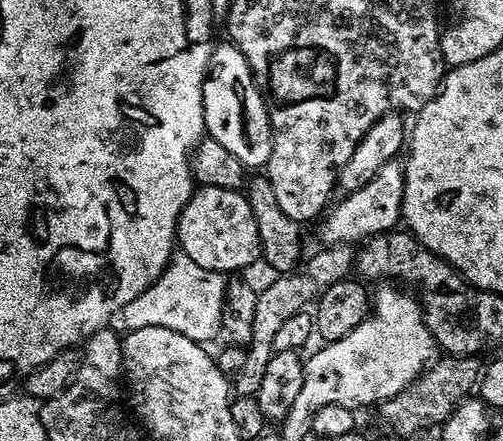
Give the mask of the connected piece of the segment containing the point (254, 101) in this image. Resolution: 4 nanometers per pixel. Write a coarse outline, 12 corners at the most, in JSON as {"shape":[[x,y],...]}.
{"shape":[[215,44],[202,102],[209,140],[261,170],[274,129],[250,58]]}

